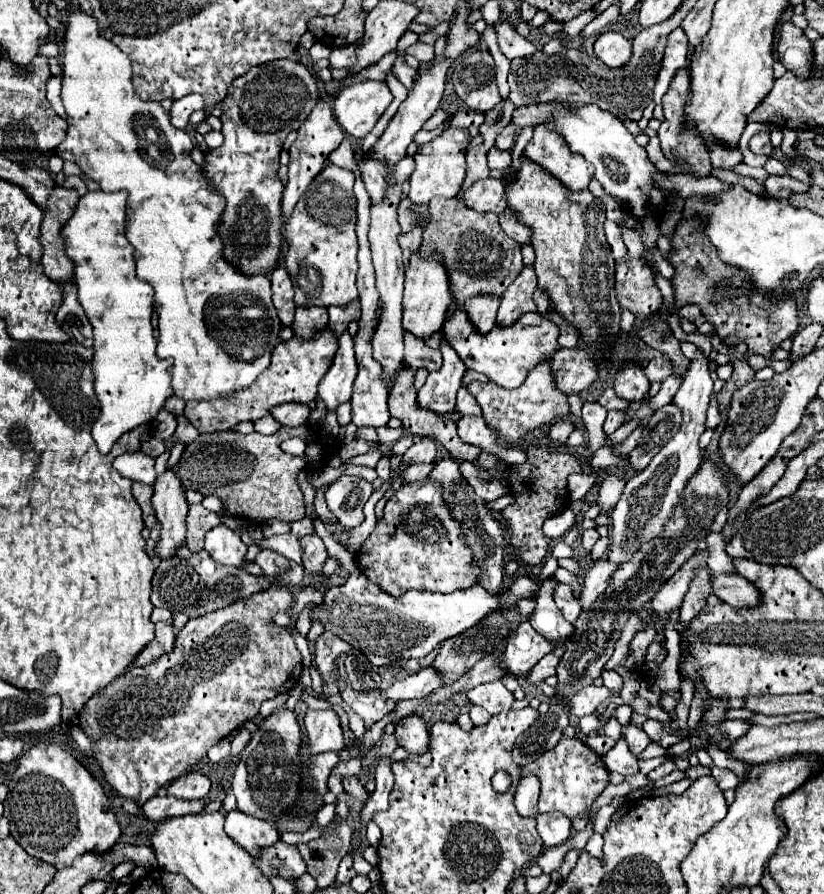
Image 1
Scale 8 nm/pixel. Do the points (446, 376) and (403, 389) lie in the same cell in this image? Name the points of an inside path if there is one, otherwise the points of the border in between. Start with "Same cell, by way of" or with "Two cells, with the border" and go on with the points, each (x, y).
Two cells, with the border (417, 391), (417, 401), (420, 405), (420, 408), (423, 408), (424, 410), (428, 409), (429, 411), (434, 411), (439, 415), (453, 416)

